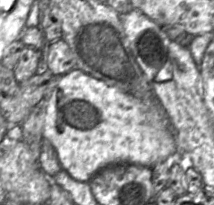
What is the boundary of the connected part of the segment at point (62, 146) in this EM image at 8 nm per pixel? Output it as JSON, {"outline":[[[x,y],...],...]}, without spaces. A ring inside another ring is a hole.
{"outline":[[[78,68],[53,76],[43,99],[43,112],[43,138],[49,140],[55,148],[61,167],[81,182],[89,182],[100,170],[112,165],[136,164],[152,167],[170,156],[181,156],[164,109],[160,109],[160,113],[151,111],[130,94]]]}

